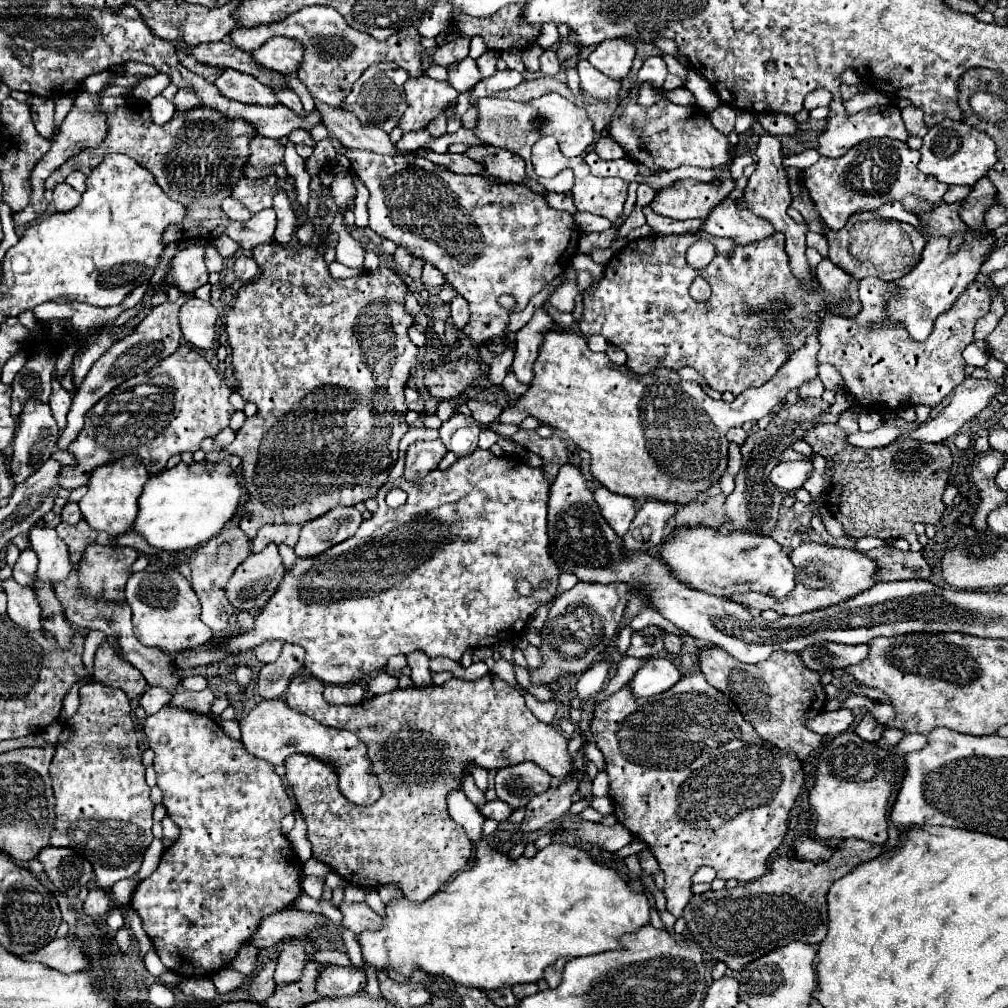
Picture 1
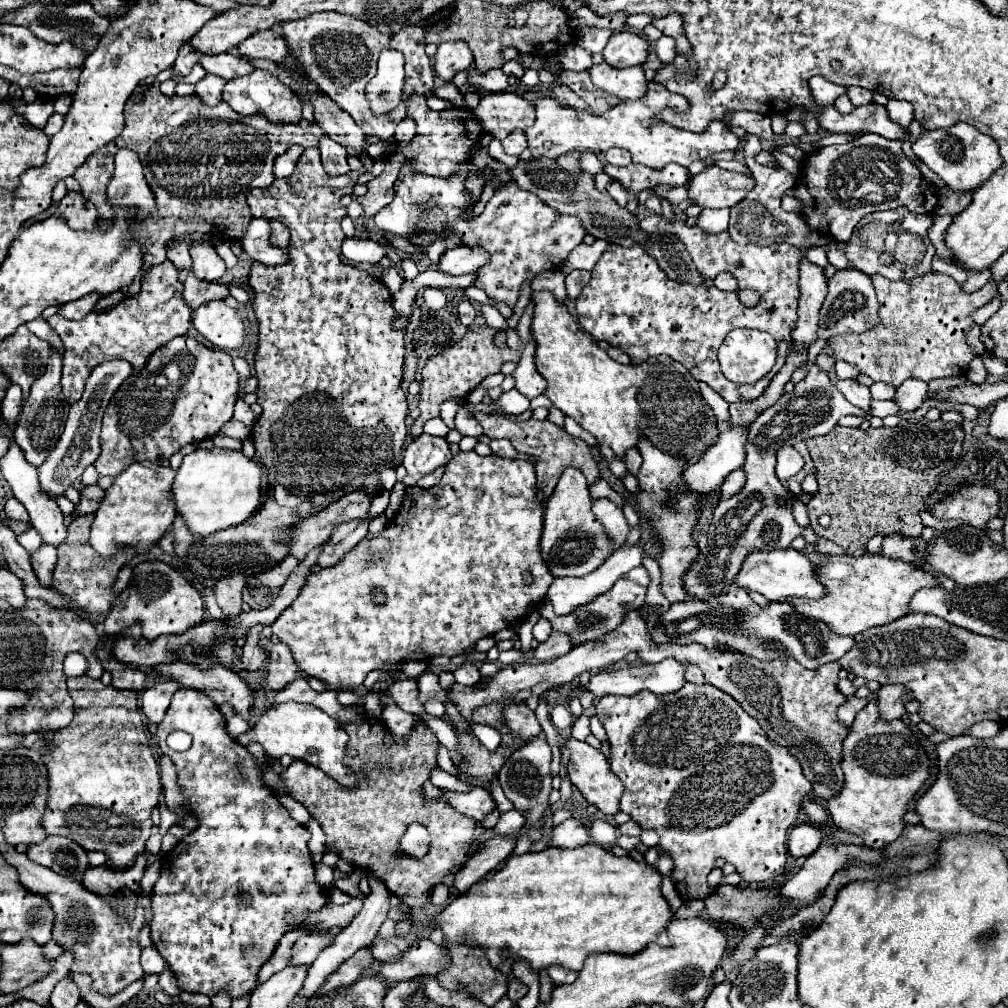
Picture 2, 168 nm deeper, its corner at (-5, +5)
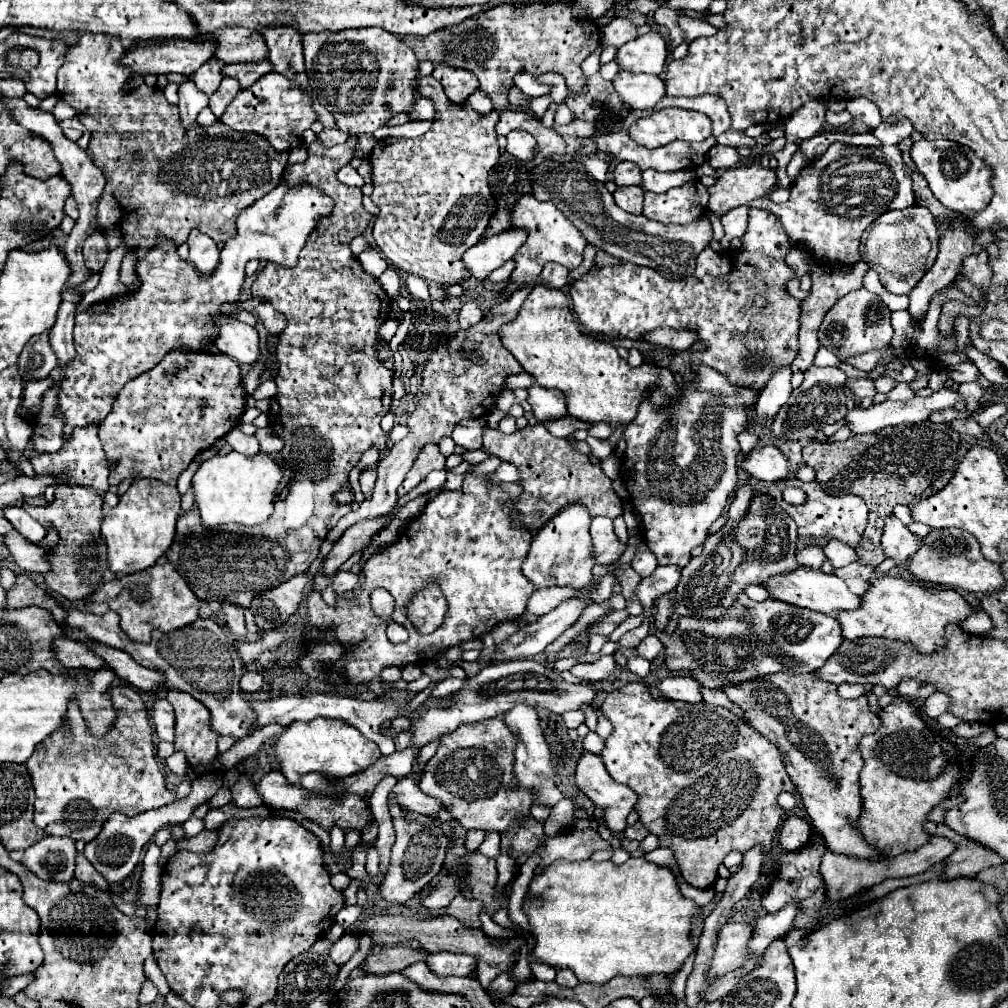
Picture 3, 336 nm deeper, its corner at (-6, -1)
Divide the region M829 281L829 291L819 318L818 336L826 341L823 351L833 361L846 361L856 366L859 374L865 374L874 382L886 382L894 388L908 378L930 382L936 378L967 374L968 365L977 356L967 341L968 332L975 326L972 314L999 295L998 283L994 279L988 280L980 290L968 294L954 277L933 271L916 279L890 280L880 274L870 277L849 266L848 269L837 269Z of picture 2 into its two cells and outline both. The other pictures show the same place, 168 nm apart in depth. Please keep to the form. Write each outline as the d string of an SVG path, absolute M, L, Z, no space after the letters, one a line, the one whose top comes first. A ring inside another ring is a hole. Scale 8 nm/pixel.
M849 266L848 269L837 269L829 281L829 291L820 312L819 338L826 340L834 335L864 333L879 325L879 302L872 277Z
M927 272L916 279L890 280L880 274L871 276L879 302L879 325L865 330L864 333L845 333L827 338L823 351L833 361L846 361L856 366L859 374L865 374L874 382L886 382L898 388L905 380L918 379L930 382L939 378L950 378L967 374L969 364L976 357L972 346L968 344L968 332L975 326L972 314L989 304L999 295L998 283L988 280L980 290L968 294L957 284L954 277L942 272Z

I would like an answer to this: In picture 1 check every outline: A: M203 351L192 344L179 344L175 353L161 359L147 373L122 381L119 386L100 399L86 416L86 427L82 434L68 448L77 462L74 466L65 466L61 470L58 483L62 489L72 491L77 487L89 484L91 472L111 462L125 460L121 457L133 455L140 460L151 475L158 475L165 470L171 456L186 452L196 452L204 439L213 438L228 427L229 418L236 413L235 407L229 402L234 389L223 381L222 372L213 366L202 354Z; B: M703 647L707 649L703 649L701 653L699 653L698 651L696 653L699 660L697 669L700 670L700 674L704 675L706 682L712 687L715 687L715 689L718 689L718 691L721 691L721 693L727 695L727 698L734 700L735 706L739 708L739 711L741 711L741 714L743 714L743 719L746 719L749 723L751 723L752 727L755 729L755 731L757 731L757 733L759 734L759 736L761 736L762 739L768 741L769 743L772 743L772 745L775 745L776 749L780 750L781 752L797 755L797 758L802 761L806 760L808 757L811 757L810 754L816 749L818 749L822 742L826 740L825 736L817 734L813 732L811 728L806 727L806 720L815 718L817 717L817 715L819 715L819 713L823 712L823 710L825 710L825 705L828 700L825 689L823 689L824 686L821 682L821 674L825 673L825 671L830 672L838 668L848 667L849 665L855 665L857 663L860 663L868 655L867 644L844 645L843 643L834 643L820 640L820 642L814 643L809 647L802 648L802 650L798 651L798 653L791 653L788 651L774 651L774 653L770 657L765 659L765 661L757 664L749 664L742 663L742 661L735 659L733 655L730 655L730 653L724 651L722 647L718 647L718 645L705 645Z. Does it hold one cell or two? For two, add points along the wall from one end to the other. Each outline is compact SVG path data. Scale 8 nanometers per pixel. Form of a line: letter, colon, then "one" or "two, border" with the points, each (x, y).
A: one
B: two, border (798, 653), (798, 657), (805, 666), (820, 674)

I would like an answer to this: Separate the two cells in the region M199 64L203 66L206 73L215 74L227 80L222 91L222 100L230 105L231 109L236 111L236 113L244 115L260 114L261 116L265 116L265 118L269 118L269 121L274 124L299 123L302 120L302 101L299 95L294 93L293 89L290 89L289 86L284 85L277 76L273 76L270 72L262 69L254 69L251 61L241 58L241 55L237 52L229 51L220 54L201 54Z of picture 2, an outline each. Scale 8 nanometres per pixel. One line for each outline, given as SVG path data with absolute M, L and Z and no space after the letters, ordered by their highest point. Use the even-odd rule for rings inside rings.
M235 51L201 54L199 64L203 66L206 73L215 74L227 81L244 76L254 70L251 61L241 58L241 55Z
M254 69L252 72L226 82L222 91L222 100L236 113L257 115L269 118L274 124L299 123L302 120L302 101L293 89L284 85L281 79L268 71Z

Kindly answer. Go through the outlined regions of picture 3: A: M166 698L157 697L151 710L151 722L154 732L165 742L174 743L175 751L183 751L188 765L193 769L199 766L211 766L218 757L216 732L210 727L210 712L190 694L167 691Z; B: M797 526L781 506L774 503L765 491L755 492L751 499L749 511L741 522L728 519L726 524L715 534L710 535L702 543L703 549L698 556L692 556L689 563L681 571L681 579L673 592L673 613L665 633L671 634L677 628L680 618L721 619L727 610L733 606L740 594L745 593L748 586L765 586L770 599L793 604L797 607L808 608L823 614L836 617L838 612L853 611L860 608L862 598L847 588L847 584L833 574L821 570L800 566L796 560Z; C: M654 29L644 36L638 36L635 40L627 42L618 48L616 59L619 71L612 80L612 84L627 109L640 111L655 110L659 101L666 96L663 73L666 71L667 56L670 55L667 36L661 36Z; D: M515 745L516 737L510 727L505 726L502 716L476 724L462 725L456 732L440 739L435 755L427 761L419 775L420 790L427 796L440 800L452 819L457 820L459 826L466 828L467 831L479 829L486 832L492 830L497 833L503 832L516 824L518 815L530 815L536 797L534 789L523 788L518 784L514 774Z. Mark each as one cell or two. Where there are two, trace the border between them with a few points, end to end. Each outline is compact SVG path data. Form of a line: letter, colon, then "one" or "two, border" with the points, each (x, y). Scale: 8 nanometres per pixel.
A: two, border (166, 698), (173, 709), (175, 717), (174, 743)
B: two, border (798, 567), (789, 572), (779, 572), (771, 575), (765, 581), (765, 585)
C: two, border (619, 69), (641, 72), (662, 75)
D: one

